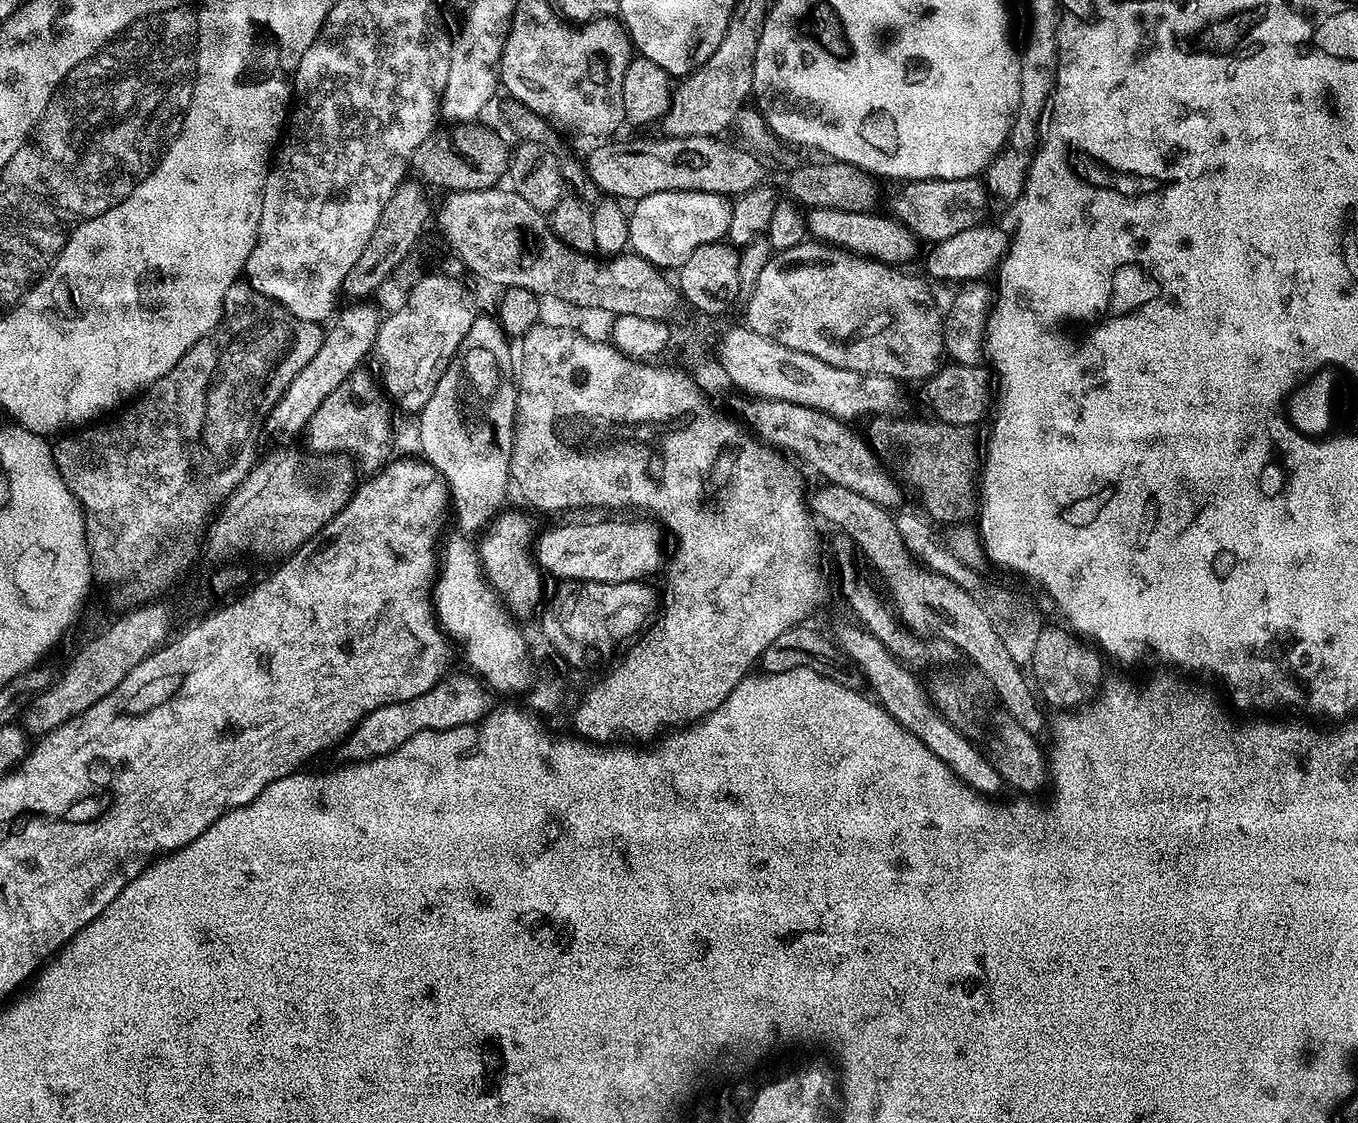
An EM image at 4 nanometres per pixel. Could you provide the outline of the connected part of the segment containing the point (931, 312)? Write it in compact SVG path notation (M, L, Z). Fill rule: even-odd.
M805 242L785 252L772 254L769 261L766 262L766 266L763 267L762 274L758 277L758 286L755 287L754 296L746 307L746 313L748 313L747 327L753 328L758 334L777 340L782 346L790 346L790 350L802 350L806 354L814 354L814 358L822 358L822 362L826 362L832 368L845 368L877 376L890 376L900 382L903 380L920 382L935 373L942 364L944 321L941 309L936 309L936 304L932 301L931 290L918 277L907 276L899 267L883 264L877 260L869 260L866 256L858 256L855 252L834 248L831 244Z

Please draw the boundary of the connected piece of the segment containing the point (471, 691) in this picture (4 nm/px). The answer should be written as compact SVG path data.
M472 674L450 676L426 690L426 694L418 694L418 698L387 704L362 717L338 745L341 761L363 762L376 756L389 756L410 742L414 734L422 734L422 730L450 730L483 720L490 711L485 685Z

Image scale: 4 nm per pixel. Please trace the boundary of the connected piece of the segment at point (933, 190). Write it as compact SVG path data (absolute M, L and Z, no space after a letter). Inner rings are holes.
M979 179L970 180L910 180L899 185L892 196L891 215L904 224L921 241L945 240L962 230L981 223L984 207L990 201L985 185Z

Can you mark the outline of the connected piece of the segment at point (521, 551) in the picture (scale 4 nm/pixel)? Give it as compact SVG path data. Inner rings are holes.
M505 511L498 516L483 535L483 538L485 537L484 552L482 551L483 567L488 580L500 592L504 600L517 613L518 611L528 612L541 603L540 576L542 577L542 572L530 555L529 549L528 552L524 549L524 543L528 540L527 522L518 513L510 511Z

